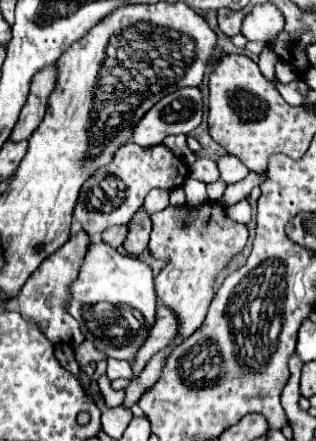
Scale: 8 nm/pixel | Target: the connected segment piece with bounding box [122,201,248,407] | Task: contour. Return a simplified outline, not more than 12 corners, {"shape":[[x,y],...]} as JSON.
{"shape":[[216,201],[152,215],[158,299],[178,339],[124,391],[132,407],[202,325],[218,273],[248,241]]}

